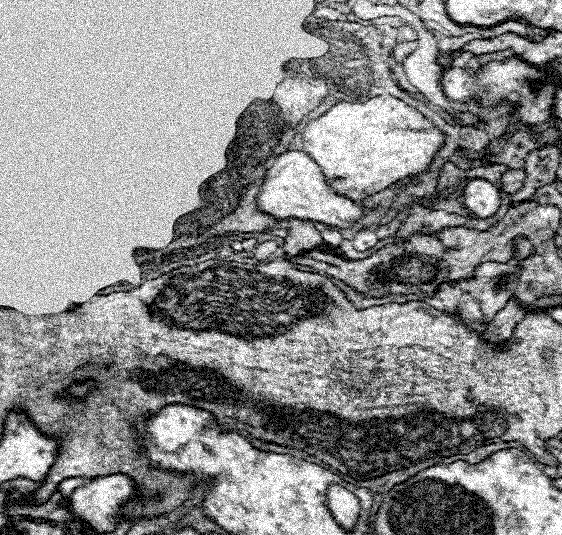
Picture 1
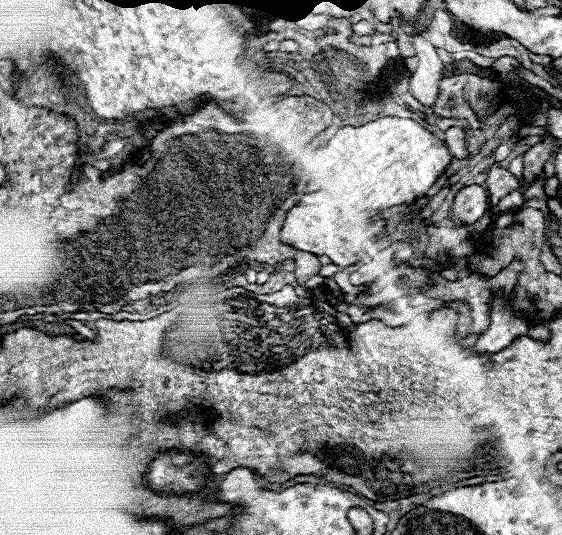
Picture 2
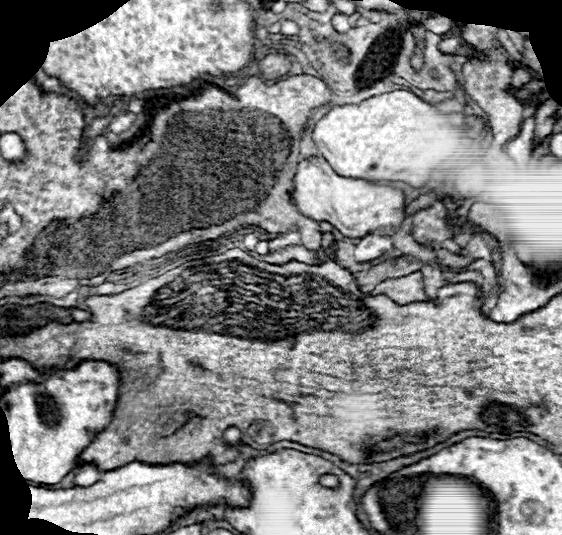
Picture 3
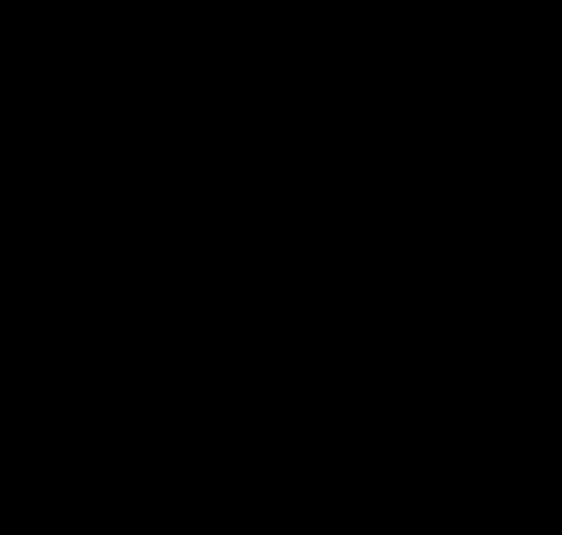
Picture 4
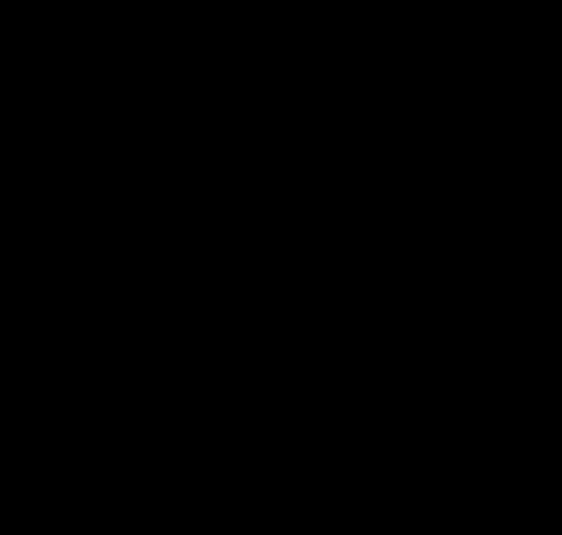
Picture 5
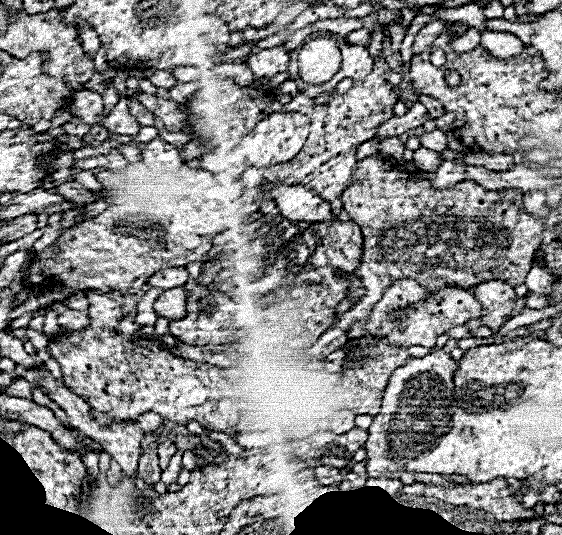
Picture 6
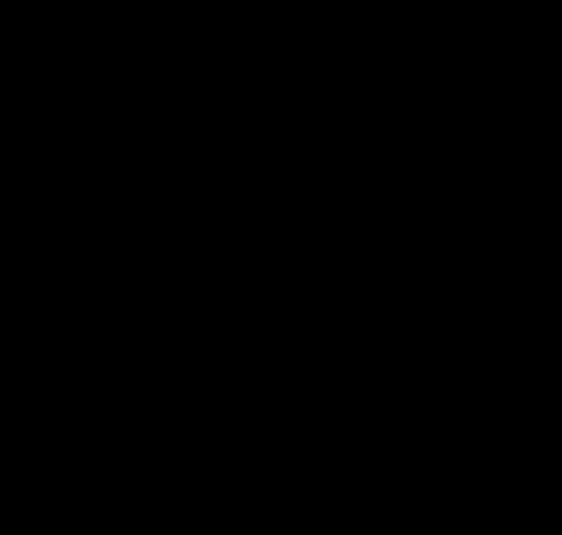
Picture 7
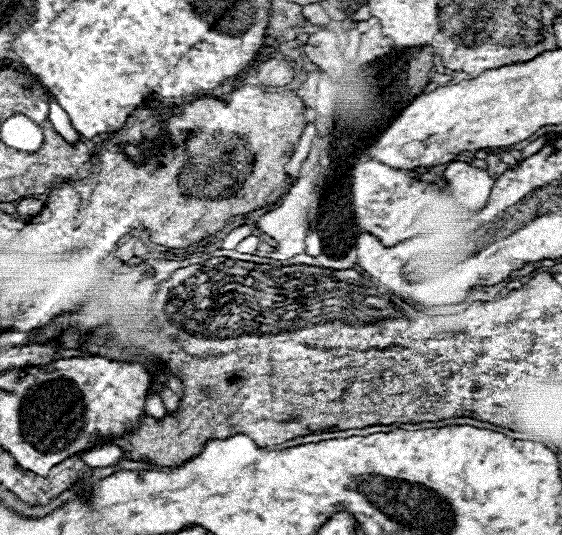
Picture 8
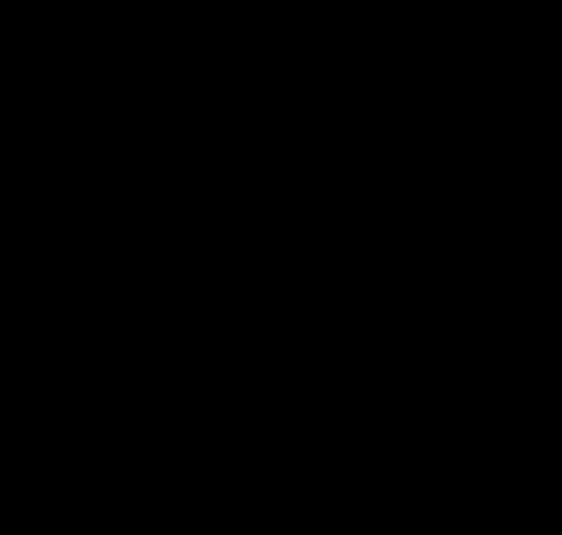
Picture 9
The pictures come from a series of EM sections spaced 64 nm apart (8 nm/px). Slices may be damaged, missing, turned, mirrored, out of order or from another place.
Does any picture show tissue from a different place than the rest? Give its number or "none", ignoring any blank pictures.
6

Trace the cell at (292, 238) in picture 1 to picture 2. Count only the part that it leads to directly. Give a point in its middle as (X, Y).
(307, 266)

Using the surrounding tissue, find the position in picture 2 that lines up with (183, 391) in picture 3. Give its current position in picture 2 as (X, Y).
(183, 434)

